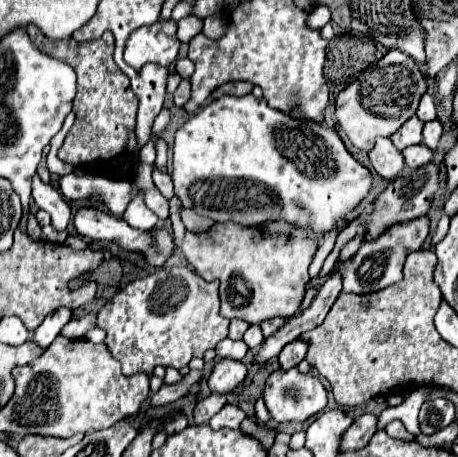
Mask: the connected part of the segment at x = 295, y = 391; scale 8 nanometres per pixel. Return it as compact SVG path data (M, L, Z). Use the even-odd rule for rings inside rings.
M296 367L292 369L276 369L264 387L264 405L270 413L270 417L278 423L284 421L306 421L308 417L320 413L328 403L328 393L324 389L324 385L320 383L320 379L312 377L312 375L304 375L300 373Z

